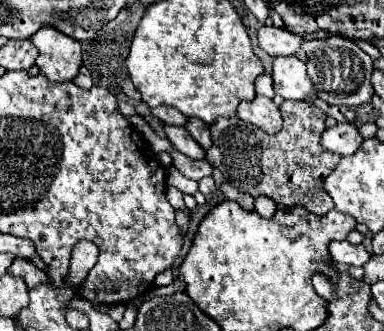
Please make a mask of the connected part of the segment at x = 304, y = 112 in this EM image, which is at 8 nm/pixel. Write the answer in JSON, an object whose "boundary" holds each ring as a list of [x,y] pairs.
{"boundary":[[[283,101],[281,115],[283,129],[277,135],[269,135],[239,117],[219,117],[211,125],[213,145],[207,149],[205,159],[243,193],[253,197],[265,195],[285,207],[301,205],[315,215],[325,215],[333,209],[333,201],[325,193],[323,181],[341,159],[337,153],[325,151],[319,145],[327,115],[305,101]]]}

